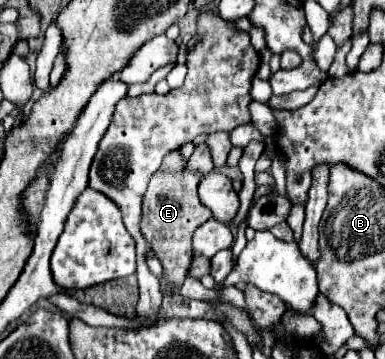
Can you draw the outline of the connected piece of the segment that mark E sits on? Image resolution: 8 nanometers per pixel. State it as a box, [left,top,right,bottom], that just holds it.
[142,152,212,294]

